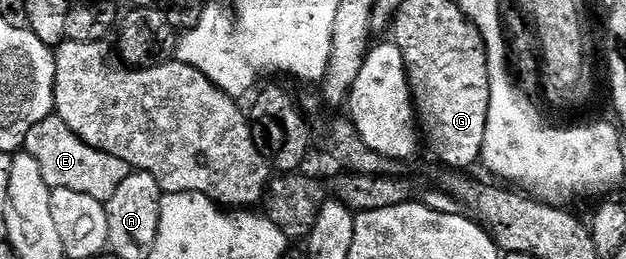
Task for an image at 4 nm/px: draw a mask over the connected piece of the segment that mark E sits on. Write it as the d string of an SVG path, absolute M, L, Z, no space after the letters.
M57 115L46 117L41 123L37 123L32 127L25 139L23 149L40 164L42 181L51 190L68 189L69 191L81 191L81 195L89 195L93 199L104 203L111 198L113 191L117 191L117 187L121 187L121 183L125 183L125 179L133 172L131 166L124 163L121 159L117 159L108 153L102 153L100 149L94 149L92 145L86 145L76 133L69 131L67 124Z

